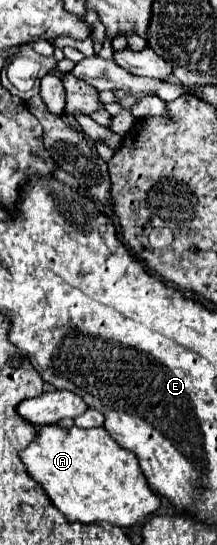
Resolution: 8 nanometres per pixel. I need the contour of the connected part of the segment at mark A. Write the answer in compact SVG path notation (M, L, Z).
M44 424L18 456L30 478L44 488L50 502L70 522L104 520L126 528L148 518L160 506L160 498L148 486L134 452L118 446L104 426L60 428L58 424Z

